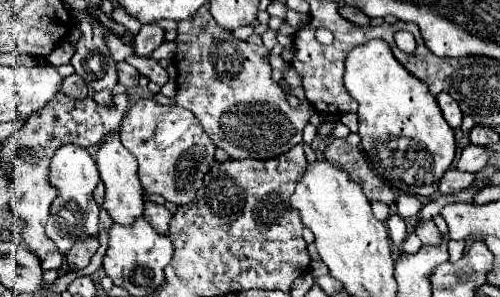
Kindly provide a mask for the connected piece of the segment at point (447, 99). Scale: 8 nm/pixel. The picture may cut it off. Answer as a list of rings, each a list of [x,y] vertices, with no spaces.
[[[440,93],[436,99],[438,99],[438,105],[440,105],[440,109],[442,109],[444,119],[448,121],[448,125],[452,129],[458,129],[460,123],[462,123],[462,117],[464,117],[462,111],[460,111],[460,107],[458,107],[458,103],[448,93]]]

